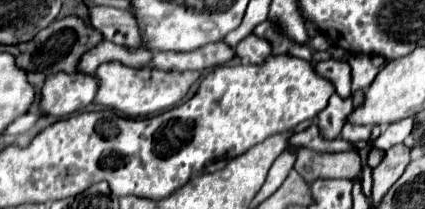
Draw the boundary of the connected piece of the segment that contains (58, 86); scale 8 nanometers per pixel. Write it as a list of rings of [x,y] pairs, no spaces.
[[[58,73],[48,77],[40,91],[40,113],[50,117],[68,117],[86,109],[96,93],[98,81],[84,73]]]

